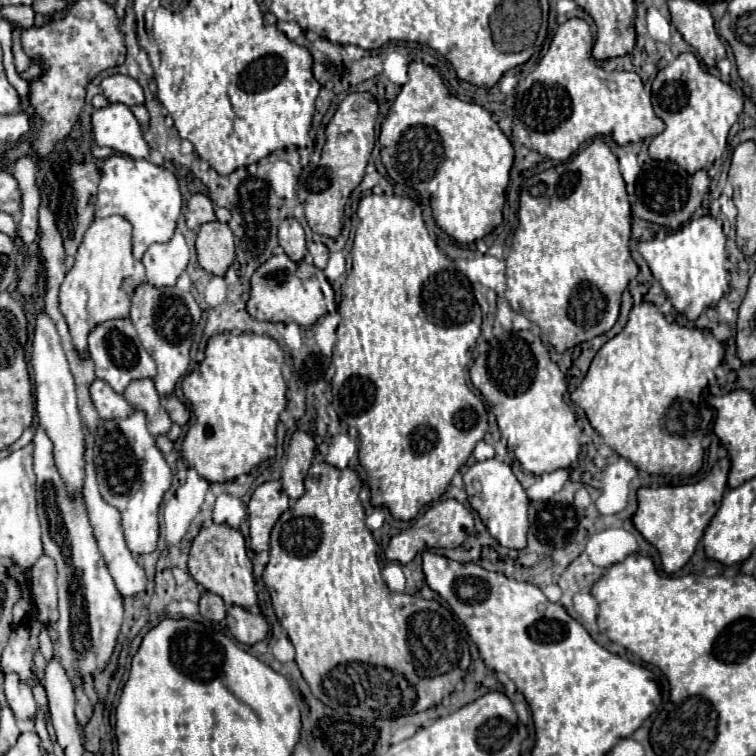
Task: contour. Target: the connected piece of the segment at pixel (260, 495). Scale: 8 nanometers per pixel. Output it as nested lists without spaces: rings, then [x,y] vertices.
[[[267,481],[259,485],[249,501],[249,527],[251,527],[251,549],[255,553],[269,549],[269,535],[275,521],[283,511],[289,509],[289,497],[281,489],[279,481]]]

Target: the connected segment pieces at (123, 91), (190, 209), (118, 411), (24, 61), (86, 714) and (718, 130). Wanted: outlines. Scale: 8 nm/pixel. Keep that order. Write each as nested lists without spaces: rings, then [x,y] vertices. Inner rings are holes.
[[[117,73],[117,75],[105,77],[101,81],[101,89],[103,89],[103,95],[107,97],[109,103],[125,103],[129,107],[145,103],[145,95],[143,95],[141,85],[137,83],[137,79],[133,79],[129,75]]]
[[[195,193],[185,207],[185,219],[187,219],[187,227],[197,231],[203,223],[215,221],[215,213],[213,213],[213,203],[209,197]]]
[[[95,379],[91,385],[91,399],[93,405],[103,421],[109,419],[123,419],[133,413],[133,407],[125,401],[123,395],[117,395],[105,381]]]
[[[13,25],[13,55],[15,55],[15,69],[19,73],[23,73],[27,67],[29,67],[29,57],[21,51],[21,45],[19,45],[19,29],[17,25]]]
[[[79,687],[75,689],[75,697],[77,697],[77,705],[75,705],[75,715],[77,715],[77,721],[81,727],[87,725],[87,721],[91,719],[93,715],[93,705],[89,701],[89,697],[85,695],[85,691]]]
[[[681,53],[653,79],[653,111],[665,123],[665,131],[649,143],[649,155],[657,161],[673,161],[687,173],[707,169],[727,145],[727,133],[743,111],[743,97],[719,77],[707,73],[693,53]]]

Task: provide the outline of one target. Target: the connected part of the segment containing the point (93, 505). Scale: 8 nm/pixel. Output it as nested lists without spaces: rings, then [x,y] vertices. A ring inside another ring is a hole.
[[[87,433],[87,453],[85,453],[85,457],[87,457],[87,477],[85,477],[83,495],[85,495],[89,521],[91,521],[91,527],[93,527],[93,537],[97,539],[103,561],[105,561],[105,565],[107,565],[119,593],[123,597],[135,597],[135,595],[139,595],[139,593],[143,593],[147,589],[147,577],[145,577],[143,567],[139,567],[139,563],[135,561],[135,557],[127,549],[127,543],[125,543],[125,537],[123,537],[123,531],[121,531],[121,513],[115,507],[109,507],[99,495],[97,479],[95,479],[95,471],[93,471],[93,461],[91,461],[91,443],[93,443],[93,439]]]

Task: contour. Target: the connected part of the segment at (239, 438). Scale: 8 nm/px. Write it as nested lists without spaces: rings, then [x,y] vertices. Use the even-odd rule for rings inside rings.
[[[221,333],[209,339],[205,361],[199,365],[199,369],[183,379],[183,395],[195,413],[195,423],[189,425],[189,431],[183,439],[183,461],[189,467],[195,465],[195,471],[209,483],[235,481],[239,475],[257,467],[263,459],[275,457],[275,429],[279,415],[287,405],[283,361],[283,349],[265,335]]]

